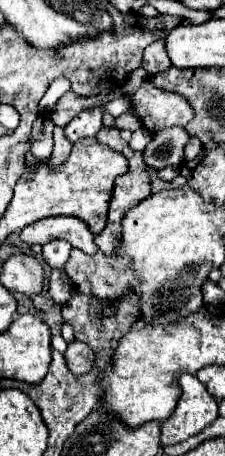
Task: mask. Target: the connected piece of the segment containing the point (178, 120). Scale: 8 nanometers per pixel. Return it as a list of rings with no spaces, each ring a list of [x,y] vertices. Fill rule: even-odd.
[[[152,81],[142,83],[132,99],[132,105],[140,115],[144,127],[152,133],[172,125],[184,127],[194,119],[194,111],[188,107],[188,101],[182,95],[160,91],[158,87],[152,87]]]

